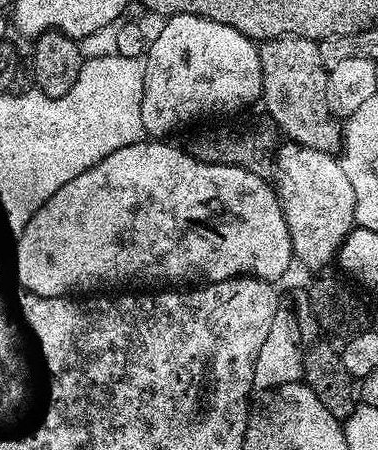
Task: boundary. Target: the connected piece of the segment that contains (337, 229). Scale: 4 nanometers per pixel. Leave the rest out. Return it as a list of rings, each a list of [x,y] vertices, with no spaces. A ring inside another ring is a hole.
[[[290,140],[280,145],[275,156],[274,173],[279,174],[277,193],[283,203],[283,215],[291,232],[294,257],[307,270],[323,272],[336,261],[343,242],[356,229],[353,184],[345,176],[342,161],[335,154],[317,152]]]

